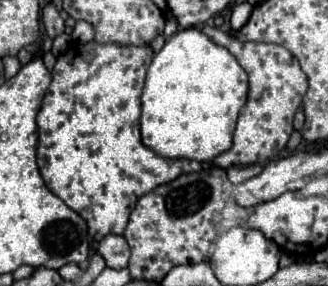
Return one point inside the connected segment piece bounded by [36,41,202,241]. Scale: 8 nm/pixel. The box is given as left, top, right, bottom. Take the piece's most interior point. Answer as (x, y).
(90, 153)

